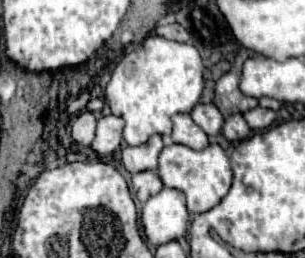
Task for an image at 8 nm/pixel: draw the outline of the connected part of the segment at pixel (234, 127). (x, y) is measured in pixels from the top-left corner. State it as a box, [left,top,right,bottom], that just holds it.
[222,114,250,142]

